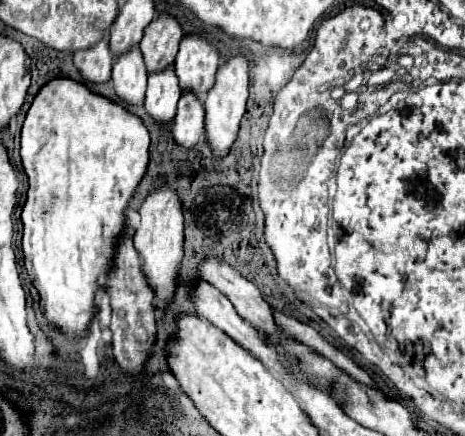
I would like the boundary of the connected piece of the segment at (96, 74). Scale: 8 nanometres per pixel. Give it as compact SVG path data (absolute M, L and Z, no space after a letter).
M108 34L106 38L102 38L102 42L98 42L98 46L90 46L90 50L78 50L78 54L74 54L76 68L86 80L94 84L102 84L110 80L112 62L114 62L114 54L108 48Z

